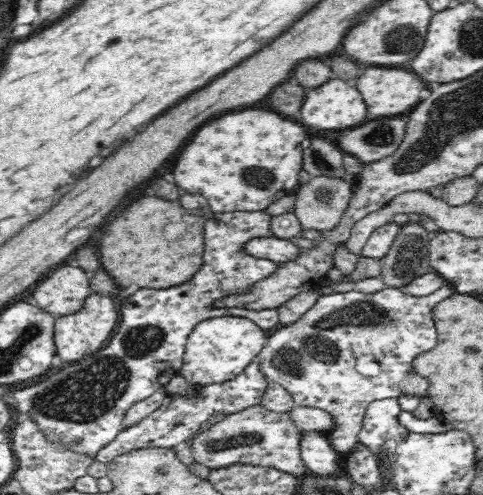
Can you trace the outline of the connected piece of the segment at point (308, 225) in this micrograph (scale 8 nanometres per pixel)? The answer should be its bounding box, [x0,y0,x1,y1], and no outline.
[294,176,353,231]

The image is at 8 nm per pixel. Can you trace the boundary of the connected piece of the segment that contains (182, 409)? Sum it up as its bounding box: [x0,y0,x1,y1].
[95,360,270,465]

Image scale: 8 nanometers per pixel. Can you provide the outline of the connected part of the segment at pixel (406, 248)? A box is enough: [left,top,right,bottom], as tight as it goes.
[379,224,432,289]

